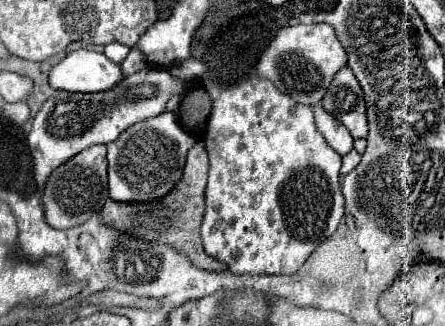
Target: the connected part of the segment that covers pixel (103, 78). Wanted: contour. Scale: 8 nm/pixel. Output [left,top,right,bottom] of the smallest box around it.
[49,50,121,92]

